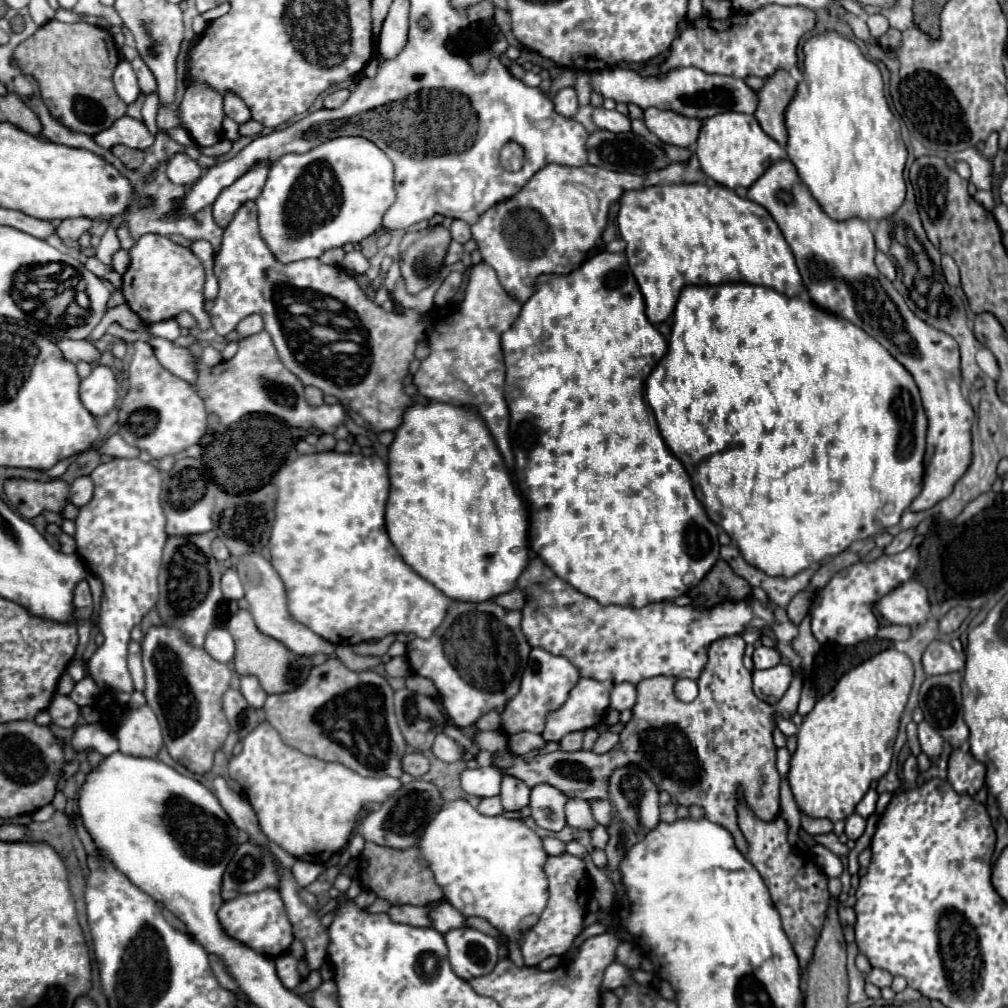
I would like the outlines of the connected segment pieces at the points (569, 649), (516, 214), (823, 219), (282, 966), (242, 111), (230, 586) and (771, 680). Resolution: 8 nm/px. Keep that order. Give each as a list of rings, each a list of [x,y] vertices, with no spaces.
[[[533,557],[523,571],[519,587],[527,595],[521,629],[529,645],[569,659],[581,671],[581,677],[603,683],[629,681],[637,685],[641,679],[655,675],[697,679],[707,663],[707,649],[713,641],[739,635],[747,627],[769,627],[775,621],[773,609],[753,597],[709,611],[697,611],[689,605],[677,607],[669,601],[651,603],[641,609],[599,605],[595,599],[565,585],[539,557]]]
[[[551,163],[537,171],[531,181],[513,197],[507,201],[497,203],[489,211],[485,211],[475,225],[471,225],[471,235],[479,245],[479,251],[483,255],[483,261],[489,263],[505,287],[505,291],[513,297],[517,297],[521,303],[525,303],[533,291],[535,283],[541,275],[567,275],[575,271],[587,257],[587,253],[597,245],[601,239],[601,234],[607,226],[609,217],[609,207],[621,199],[623,193],[627,191],[641,191],[645,187],[657,185],[661,181],[679,181],[681,171],[685,169],[685,163],[671,163],[665,171],[653,171],[645,177],[631,175],[631,173],[617,173],[617,171],[607,171],[601,167],[593,165],[583,165],[583,167],[567,167],[567,165],[557,165]]]
[[[789,159],[773,163],[749,189],[747,197],[763,205],[777,221],[789,243],[811,301],[835,313],[877,339],[915,379],[929,419],[927,459],[923,489],[909,505],[911,511],[927,511],[949,497],[955,483],[971,465],[973,407],[961,393],[961,363],[955,339],[921,321],[903,301],[893,283],[873,263],[875,241],[863,219],[833,221],[823,213]]]
[[[283,953],[283,955],[275,957],[275,965],[277,965],[277,975],[279,975],[281,983],[287,989],[295,989],[301,981],[301,977],[297,973],[297,959],[291,953]]]
[[[227,93],[225,99],[223,99],[223,105],[225,105],[225,115],[231,117],[233,121],[237,121],[239,125],[251,121],[251,111],[249,111],[249,107],[247,107],[237,95]]]
[[[227,569],[223,573],[223,579],[221,579],[221,591],[227,599],[241,599],[243,597],[243,585],[235,573],[235,569]]]
[[[777,665],[763,671],[753,671],[753,691],[765,703],[777,703],[787,691],[793,677],[789,665]]]

